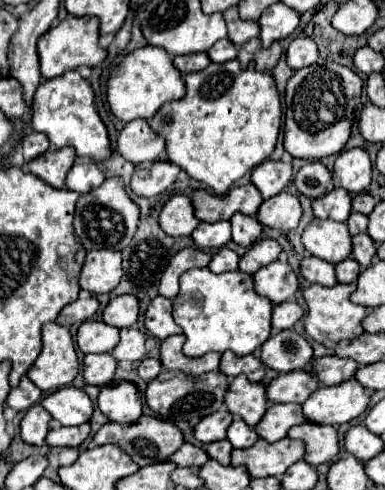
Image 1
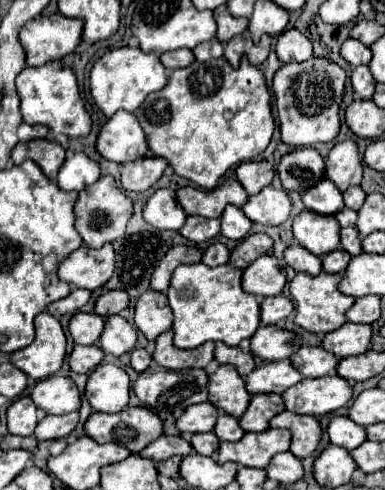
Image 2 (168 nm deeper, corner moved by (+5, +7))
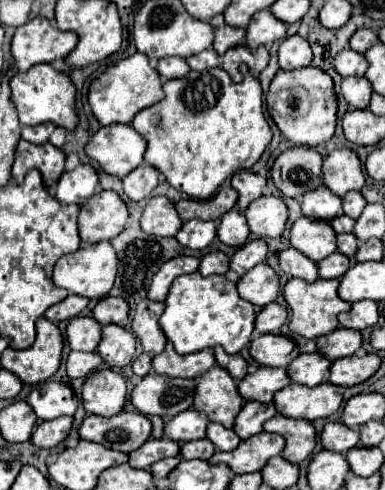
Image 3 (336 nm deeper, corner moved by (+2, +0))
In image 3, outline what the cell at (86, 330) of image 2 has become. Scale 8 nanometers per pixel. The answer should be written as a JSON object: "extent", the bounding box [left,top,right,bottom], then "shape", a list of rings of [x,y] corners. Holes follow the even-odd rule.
{"extent":[67,317,101,351],"shape":[[[75,317],[67,325],[67,343],[73,351],[95,351],[101,339],[101,325],[93,317]]]}

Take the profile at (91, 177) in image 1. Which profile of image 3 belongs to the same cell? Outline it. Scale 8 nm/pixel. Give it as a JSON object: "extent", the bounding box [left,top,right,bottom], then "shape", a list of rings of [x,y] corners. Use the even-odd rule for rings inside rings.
{"extent":[55,165,97,205],"shape":[[[79,165],[73,171],[61,175],[55,191],[55,199],[59,203],[75,203],[83,205],[97,189],[97,173],[91,165]]]}

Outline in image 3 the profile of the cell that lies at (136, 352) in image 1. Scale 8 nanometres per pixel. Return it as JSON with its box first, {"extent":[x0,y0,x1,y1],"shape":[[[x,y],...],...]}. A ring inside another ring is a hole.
{"extent":[97,325,135,367],"shape":[[[105,325],[97,353],[111,367],[125,367],[133,361],[135,337],[119,325]]]}

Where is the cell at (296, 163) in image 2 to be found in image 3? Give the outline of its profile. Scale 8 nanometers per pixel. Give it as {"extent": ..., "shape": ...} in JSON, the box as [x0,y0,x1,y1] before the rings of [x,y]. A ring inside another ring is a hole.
{"extent":[271,147,323,199],"shape":[[[291,147],[283,151],[271,167],[273,185],[283,193],[283,197],[299,199],[307,191],[323,185],[321,165],[323,157],[315,149]]]}

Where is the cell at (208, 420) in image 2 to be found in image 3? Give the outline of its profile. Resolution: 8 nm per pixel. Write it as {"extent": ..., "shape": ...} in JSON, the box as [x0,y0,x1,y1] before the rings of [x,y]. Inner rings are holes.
{"extent":[163,409,209,443],"shape":[[[195,409],[181,411],[181,415],[175,415],[173,419],[169,419],[165,423],[163,435],[171,441],[177,441],[177,443],[203,439],[207,423],[209,423],[209,419],[205,415],[201,415],[199,411],[195,411]]]}

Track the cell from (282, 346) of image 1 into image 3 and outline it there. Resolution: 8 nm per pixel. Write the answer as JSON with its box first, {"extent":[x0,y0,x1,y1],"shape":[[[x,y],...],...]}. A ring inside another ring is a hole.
{"extent":[249,335,297,367],"shape":[[[259,335],[249,345],[251,357],[265,367],[287,367],[297,355],[297,345],[283,335]]]}

